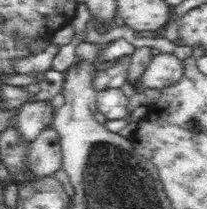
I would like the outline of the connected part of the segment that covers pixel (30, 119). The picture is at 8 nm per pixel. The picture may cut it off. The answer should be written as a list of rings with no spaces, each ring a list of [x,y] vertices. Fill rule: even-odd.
[[[33,101],[24,103],[16,109],[16,129],[26,144],[34,141],[39,134],[51,126],[55,109],[50,101]]]

